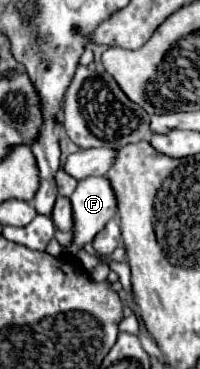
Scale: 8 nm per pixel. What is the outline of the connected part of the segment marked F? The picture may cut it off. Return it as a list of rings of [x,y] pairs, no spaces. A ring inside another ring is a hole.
[[[104,176],[86,178],[78,182],[78,188],[70,196],[72,202],[72,242],[68,252],[78,254],[86,244],[92,244],[94,236],[104,228],[104,224],[116,214],[116,196],[110,182]]]

